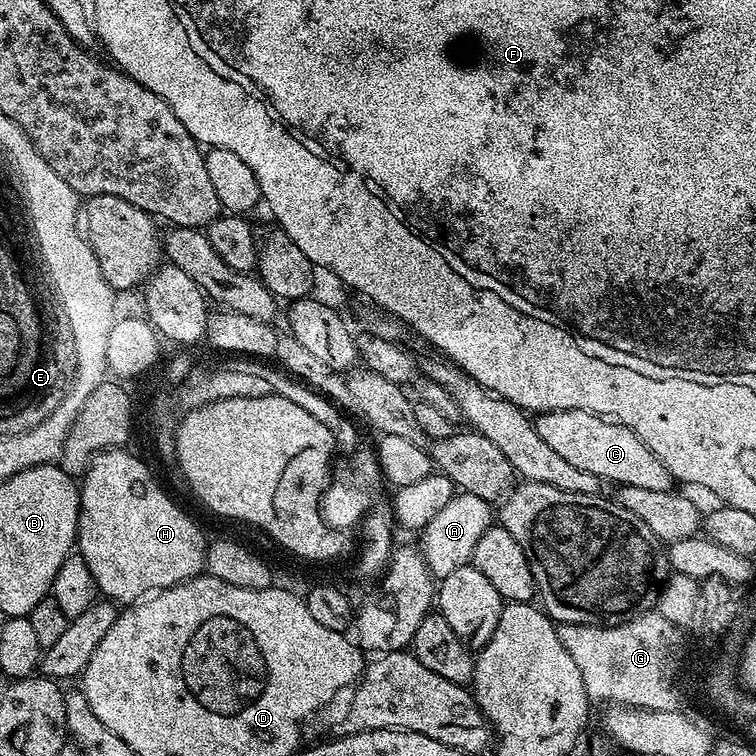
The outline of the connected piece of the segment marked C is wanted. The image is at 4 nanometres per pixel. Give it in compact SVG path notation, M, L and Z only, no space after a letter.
M554 410L542 412L534 420L542 442L546 442L570 466L578 466L578 470L586 470L586 474L594 474L600 481L608 480L615 486L638 486L642 490L662 490L671 492L674 481L670 470L662 466L662 462L626 426L609 420L603 416L596 416L586 410Z

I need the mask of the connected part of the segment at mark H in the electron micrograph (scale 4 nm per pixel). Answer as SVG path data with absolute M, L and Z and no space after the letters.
M108 448L93 456L79 481L80 517L76 531L78 555L90 566L101 597L120 606L131 606L157 590L172 588L183 580L193 580L205 571L204 532L160 489L152 472L124 448Z

